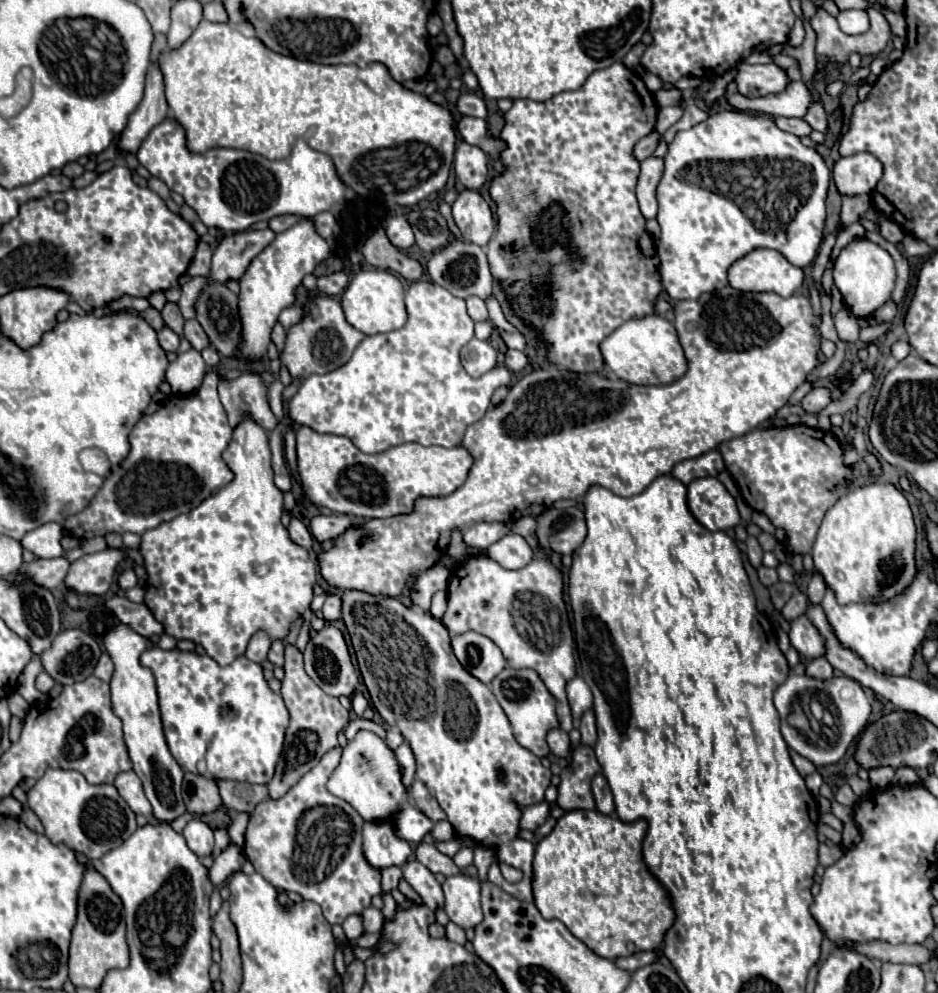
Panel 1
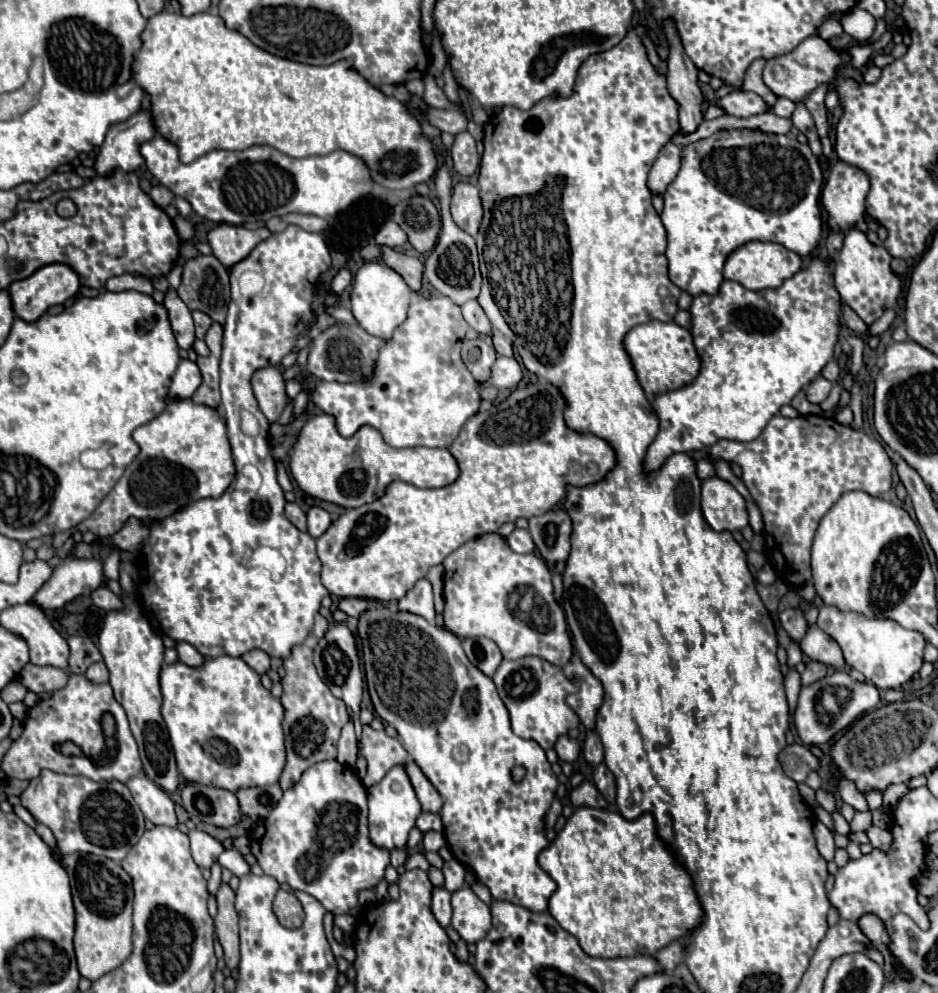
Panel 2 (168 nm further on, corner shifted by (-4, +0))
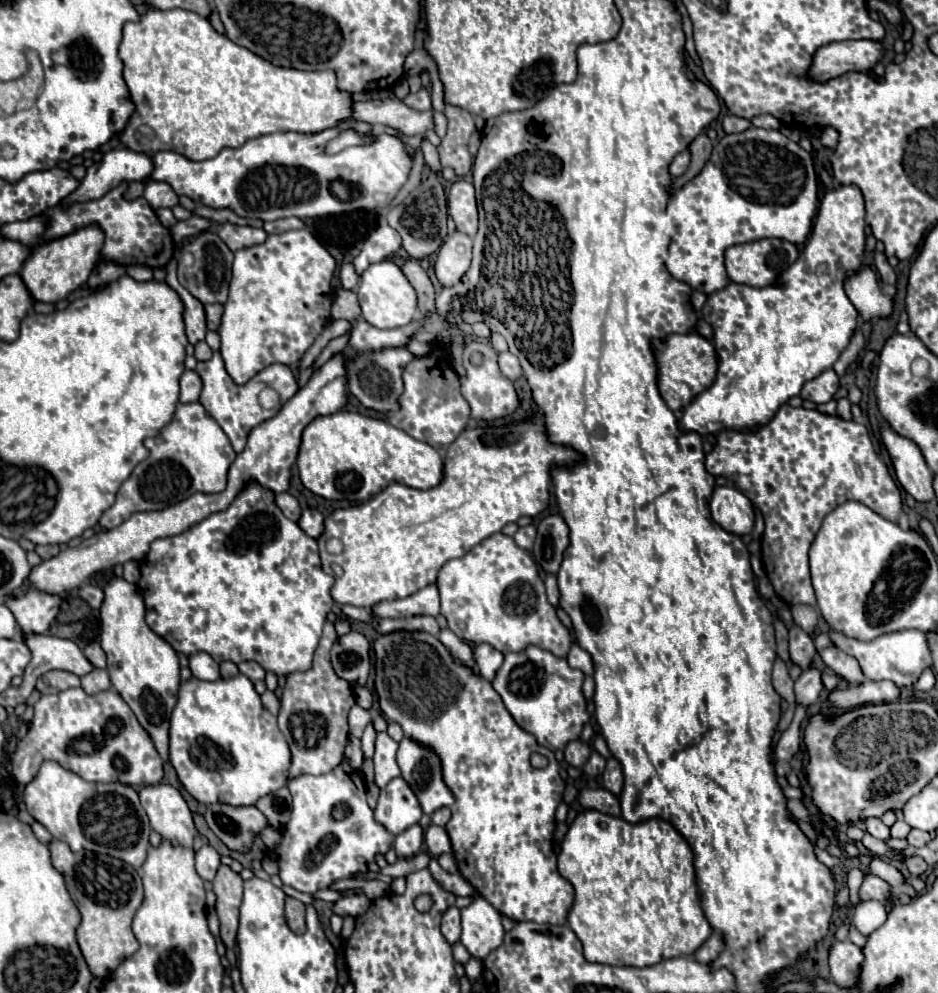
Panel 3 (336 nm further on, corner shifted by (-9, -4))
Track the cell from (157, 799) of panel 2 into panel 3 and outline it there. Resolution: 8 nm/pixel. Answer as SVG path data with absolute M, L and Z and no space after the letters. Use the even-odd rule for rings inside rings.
M157 783L157 785L143 785L139 789L139 797L141 797L141 805L145 809L145 813L149 815L151 827L167 841L175 843L175 845L183 845L183 847L191 847L193 845L193 837L197 835L195 825L193 825L193 817L191 811L185 803L185 799L181 797L181 793L165 783Z

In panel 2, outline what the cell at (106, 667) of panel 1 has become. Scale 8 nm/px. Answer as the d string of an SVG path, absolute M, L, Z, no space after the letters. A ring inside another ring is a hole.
M102 661L90 665L90 669L86 669L84 675L86 675L88 681L92 681L92 683L106 683L106 681L108 681L108 669L106 669L106 665L104 665Z

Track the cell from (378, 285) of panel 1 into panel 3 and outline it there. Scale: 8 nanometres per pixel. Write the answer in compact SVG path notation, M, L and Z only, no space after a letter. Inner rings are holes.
M381 261L375 265L369 265L369 269L361 275L361 285L357 289L359 305L361 305L361 315L367 323L371 323L377 329L397 329L405 327L415 319L417 313L417 295L403 271L391 263L391 261Z

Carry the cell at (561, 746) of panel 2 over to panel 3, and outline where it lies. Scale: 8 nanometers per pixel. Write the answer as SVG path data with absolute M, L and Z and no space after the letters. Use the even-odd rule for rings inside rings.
M577 739L577 741L571 741L571 743L565 747L565 761L567 761L569 765L573 765L573 767L583 767L583 763L585 763L587 757L589 757L589 753L591 753L589 743Z

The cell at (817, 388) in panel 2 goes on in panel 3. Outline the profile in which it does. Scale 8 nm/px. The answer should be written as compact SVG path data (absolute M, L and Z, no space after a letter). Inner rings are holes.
M827 369L815 381L807 381L807 385L803 385L801 399L809 399L809 401L813 401L817 405L829 403L833 399L833 395L835 395L837 387L839 387L839 379L837 379L835 371Z

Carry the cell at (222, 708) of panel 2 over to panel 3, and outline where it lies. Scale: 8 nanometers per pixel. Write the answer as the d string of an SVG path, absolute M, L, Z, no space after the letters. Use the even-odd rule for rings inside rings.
M239 673L235 677L229 677L229 679L217 679L217 681L201 681L201 679L195 679L191 677L189 681L181 681L181 687L179 687L179 693L177 693L177 705L173 709L173 715L171 715L171 729L169 729L169 759L171 759L171 765L175 767L183 787L199 801L199 803L229 803L229 805L255 805L255 801L267 793L273 793L275 789L281 789L285 783L287 783L287 769L289 769L289 763L291 763L291 753L289 753L289 745L277 725L277 717L271 715L265 705L261 703L261 697L259 693L255 691L255 685L253 681Z

